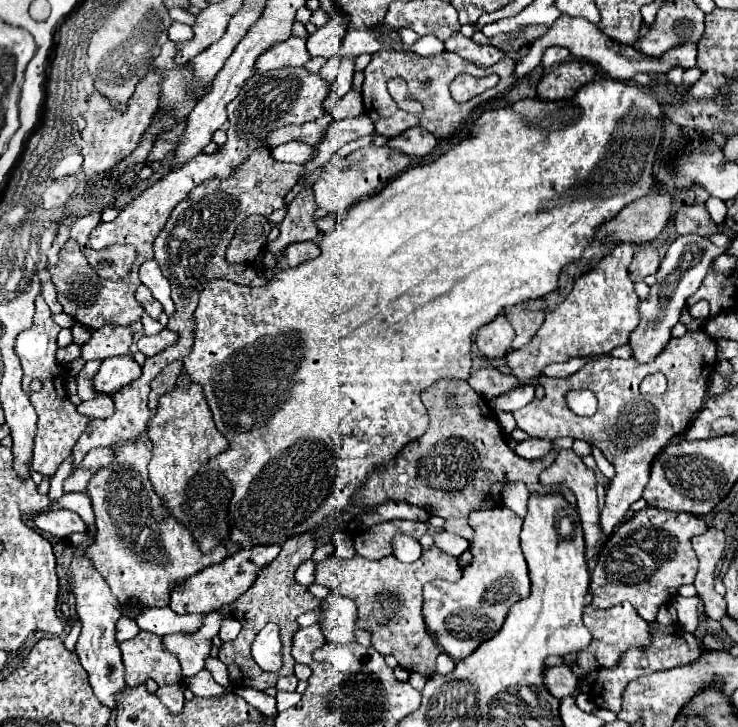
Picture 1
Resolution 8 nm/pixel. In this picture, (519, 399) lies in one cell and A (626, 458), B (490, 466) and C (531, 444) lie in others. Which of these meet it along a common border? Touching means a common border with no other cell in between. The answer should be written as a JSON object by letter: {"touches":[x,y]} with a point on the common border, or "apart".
{"A":{"touches":[523,406]},"B":{"touches":[490,407]},"C":"apart"}

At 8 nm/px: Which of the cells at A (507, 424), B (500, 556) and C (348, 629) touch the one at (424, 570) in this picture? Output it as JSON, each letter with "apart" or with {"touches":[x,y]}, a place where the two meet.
{"A":"apart","B":{"touches":[422,606]},"C":{"touches":[353,601]}}

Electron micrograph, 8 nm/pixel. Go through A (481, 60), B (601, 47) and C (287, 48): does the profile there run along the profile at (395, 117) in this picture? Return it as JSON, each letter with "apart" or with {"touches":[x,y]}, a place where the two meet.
{"A":{"touches":[471,61]},"B":{"touches":[513,71]},"C":"apart"}

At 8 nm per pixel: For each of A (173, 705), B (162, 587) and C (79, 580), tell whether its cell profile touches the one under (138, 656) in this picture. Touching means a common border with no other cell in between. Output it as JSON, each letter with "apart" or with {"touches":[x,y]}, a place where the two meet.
{"A":{"touches":[171,684]},"B":"apart","C":{"touches":[123,664]}}

